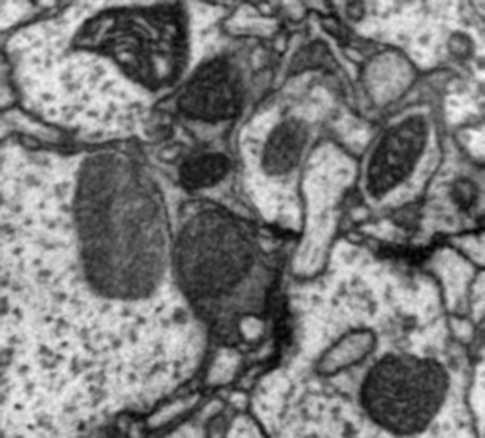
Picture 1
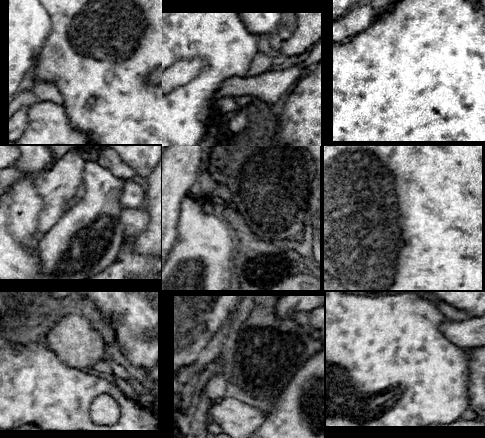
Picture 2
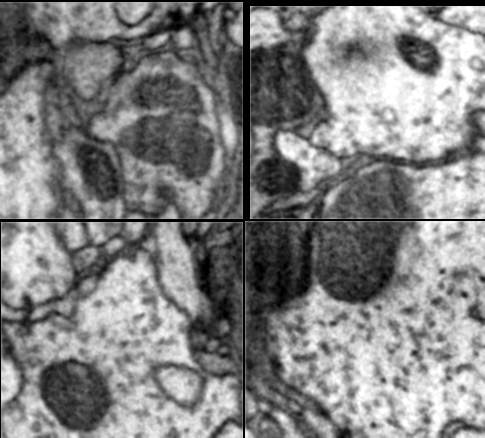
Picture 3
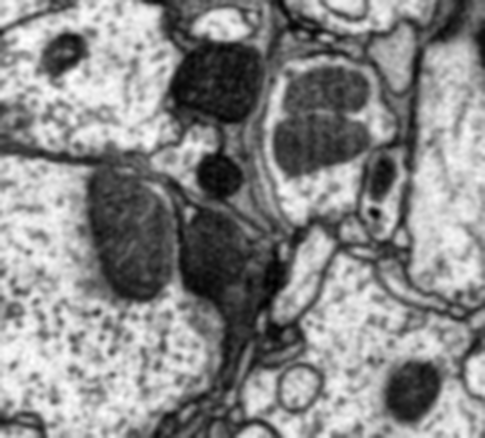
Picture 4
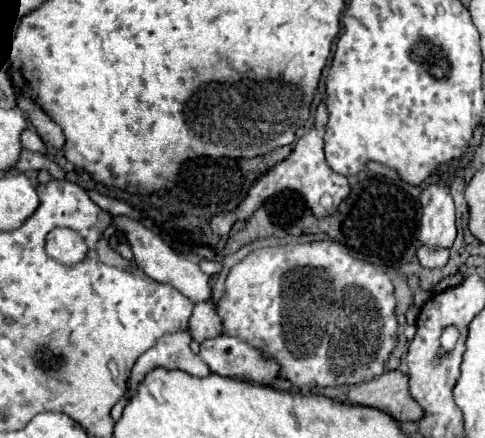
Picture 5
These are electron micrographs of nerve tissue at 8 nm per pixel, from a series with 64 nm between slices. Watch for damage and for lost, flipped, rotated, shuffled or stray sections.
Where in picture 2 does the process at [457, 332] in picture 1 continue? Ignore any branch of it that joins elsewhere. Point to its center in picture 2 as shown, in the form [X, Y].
[46, 90]

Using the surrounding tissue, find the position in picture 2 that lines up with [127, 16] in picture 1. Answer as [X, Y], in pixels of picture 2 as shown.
[337, 421]

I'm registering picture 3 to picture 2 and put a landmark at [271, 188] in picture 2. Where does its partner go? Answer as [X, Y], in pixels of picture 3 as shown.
[272, 252]

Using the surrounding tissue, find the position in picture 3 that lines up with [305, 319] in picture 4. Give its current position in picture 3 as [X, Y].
[179, 321]

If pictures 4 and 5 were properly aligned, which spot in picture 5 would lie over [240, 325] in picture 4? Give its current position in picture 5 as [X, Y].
[138, 200]

